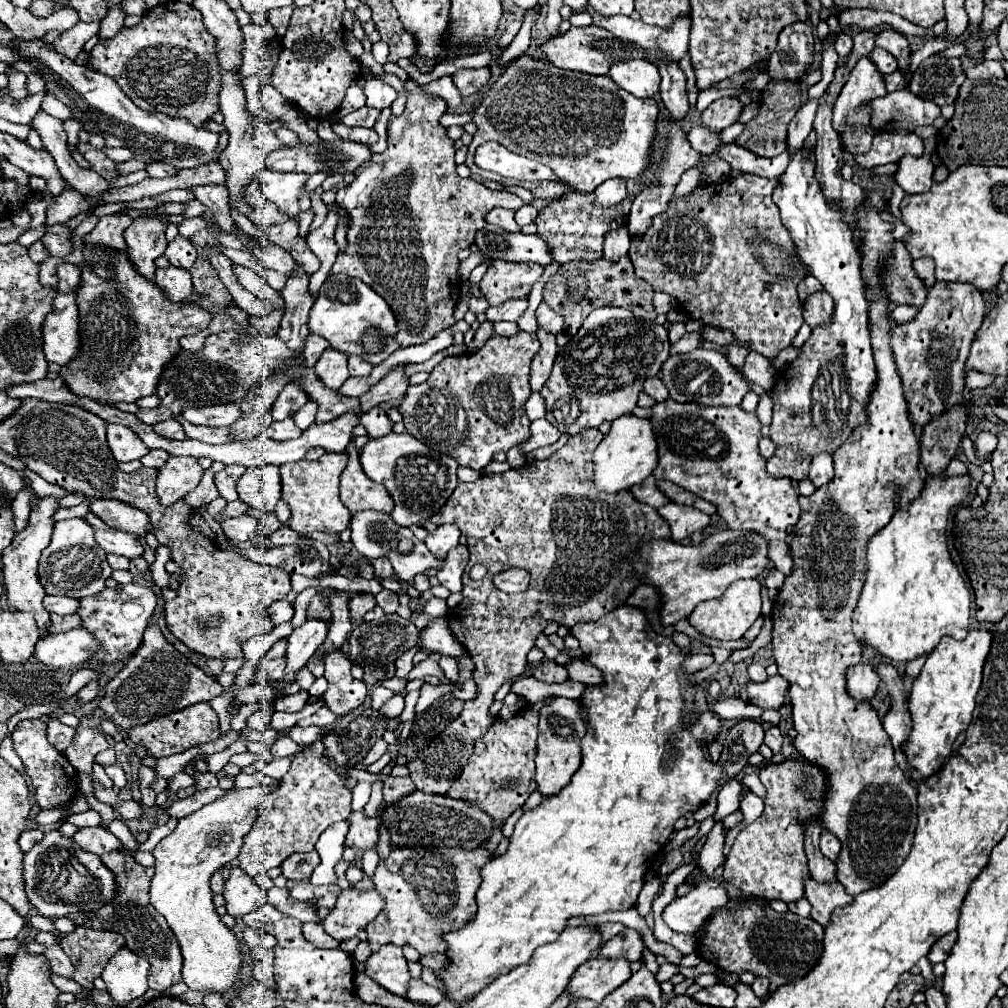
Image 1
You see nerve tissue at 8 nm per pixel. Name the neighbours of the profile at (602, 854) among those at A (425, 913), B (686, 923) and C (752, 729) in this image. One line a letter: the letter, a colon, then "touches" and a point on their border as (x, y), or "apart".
A: touches (476, 910)
B: apart
C: touches (724, 768)

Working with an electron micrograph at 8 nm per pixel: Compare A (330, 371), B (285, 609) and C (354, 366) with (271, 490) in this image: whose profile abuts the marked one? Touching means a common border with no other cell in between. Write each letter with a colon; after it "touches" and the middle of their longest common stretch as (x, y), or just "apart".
A: apart
B: apart
C: apart

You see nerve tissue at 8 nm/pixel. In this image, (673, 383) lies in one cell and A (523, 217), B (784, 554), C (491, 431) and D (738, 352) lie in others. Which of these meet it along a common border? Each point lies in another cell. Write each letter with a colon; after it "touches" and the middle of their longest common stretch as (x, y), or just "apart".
A: apart
B: apart
C: apart
D: touches (729, 361)

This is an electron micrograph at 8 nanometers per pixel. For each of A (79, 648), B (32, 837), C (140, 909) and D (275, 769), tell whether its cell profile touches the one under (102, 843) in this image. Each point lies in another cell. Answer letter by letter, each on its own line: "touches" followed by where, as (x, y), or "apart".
A: apart
B: apart
C: touches (111, 851)
D: apart

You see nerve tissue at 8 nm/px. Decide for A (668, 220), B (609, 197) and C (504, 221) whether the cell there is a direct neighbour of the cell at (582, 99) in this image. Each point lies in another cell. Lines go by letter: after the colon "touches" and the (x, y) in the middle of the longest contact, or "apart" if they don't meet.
A: apart
B: touches (609, 179)
C: apart

